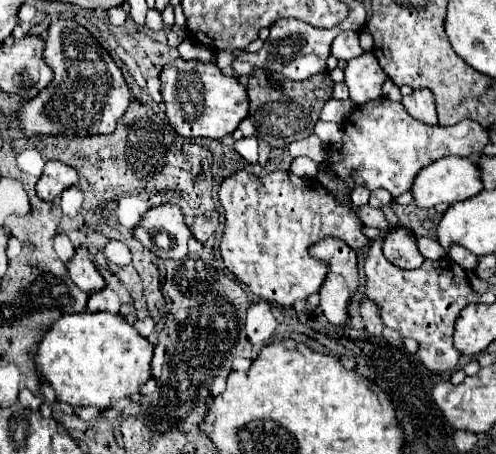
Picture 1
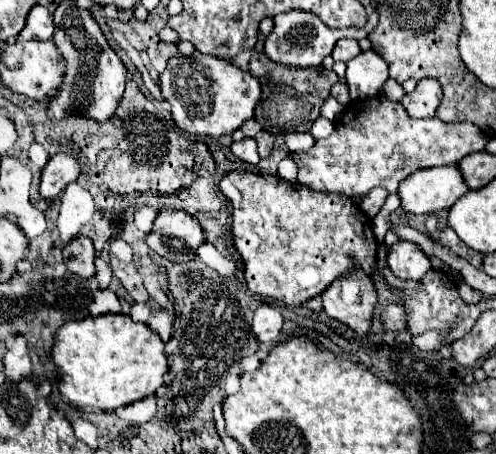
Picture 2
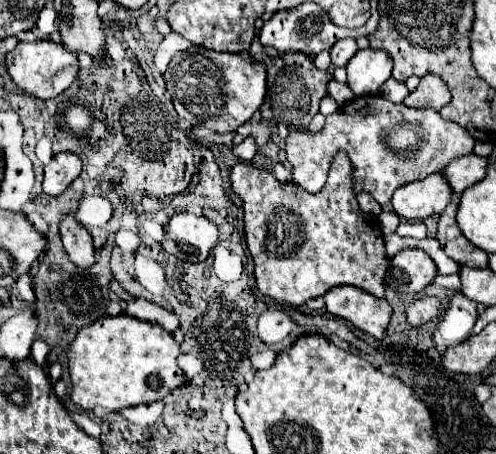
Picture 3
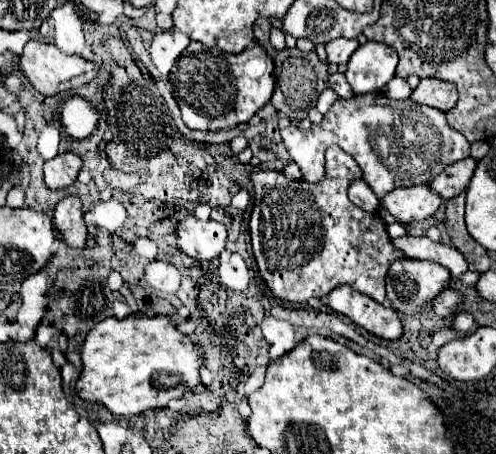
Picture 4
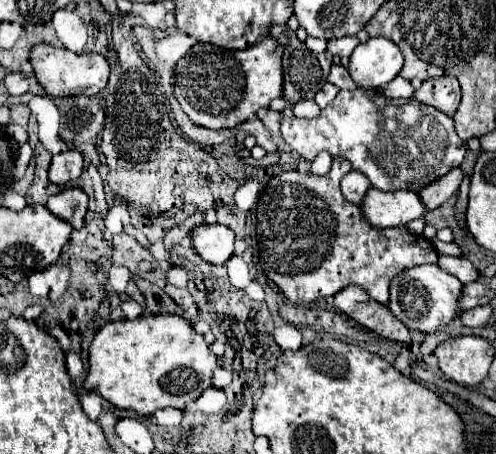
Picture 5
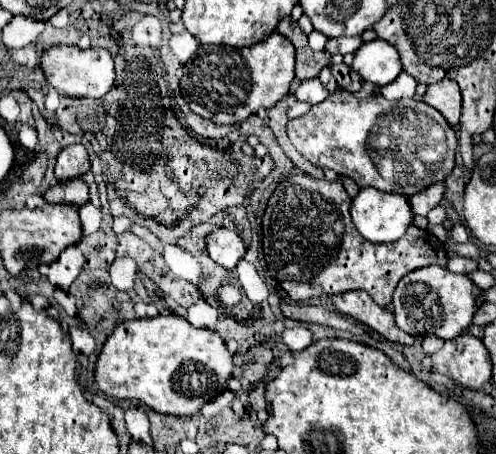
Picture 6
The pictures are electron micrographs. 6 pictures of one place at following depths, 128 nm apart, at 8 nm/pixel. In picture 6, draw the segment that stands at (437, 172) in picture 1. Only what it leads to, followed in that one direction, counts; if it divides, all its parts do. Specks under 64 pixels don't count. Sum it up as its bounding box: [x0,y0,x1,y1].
[350,188,414,242]

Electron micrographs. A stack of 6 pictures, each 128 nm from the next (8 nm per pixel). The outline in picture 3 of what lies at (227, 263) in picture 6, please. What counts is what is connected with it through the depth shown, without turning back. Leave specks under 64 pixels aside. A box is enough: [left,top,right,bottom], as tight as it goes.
[160,212,218,262]

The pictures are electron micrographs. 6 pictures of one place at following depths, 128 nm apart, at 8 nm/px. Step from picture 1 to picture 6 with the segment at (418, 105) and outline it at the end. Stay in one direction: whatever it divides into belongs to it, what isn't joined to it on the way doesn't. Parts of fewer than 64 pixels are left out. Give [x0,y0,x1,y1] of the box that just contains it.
[422,80,462,126]

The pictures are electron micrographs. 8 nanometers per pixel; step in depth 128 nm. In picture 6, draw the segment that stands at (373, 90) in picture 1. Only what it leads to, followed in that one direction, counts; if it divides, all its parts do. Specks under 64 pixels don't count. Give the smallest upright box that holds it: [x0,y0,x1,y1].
[352,38,402,86]

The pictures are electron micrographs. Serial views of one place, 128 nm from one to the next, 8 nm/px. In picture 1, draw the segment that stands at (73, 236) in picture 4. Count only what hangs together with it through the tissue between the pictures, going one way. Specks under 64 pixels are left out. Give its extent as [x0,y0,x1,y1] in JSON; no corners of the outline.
[68,248,106,294]

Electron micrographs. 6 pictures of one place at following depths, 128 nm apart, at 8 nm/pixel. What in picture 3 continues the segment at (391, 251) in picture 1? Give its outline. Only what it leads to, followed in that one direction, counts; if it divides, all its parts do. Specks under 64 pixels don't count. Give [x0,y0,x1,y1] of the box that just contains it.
[386,250,436,294]

